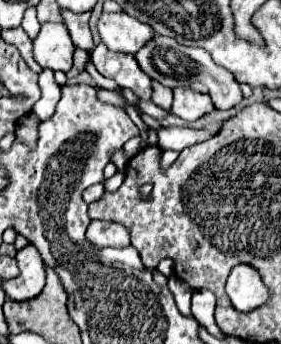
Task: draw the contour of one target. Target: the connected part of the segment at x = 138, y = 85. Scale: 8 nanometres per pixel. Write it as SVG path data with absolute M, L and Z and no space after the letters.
M98 45L92 51L92 63L100 75L114 79L120 87L128 87L140 99L152 97L152 79L138 67L134 55L128 53L112 53L106 45Z

